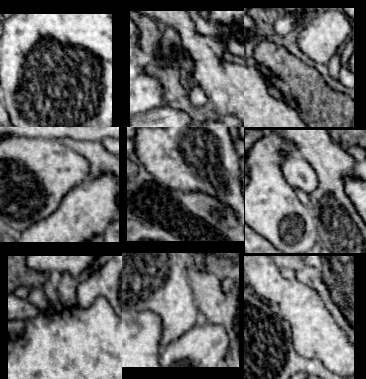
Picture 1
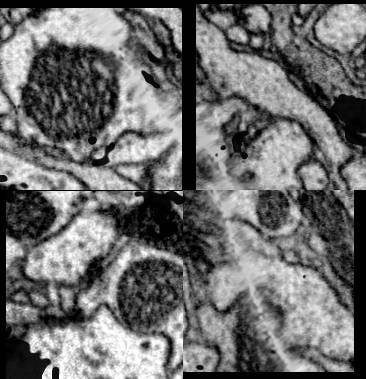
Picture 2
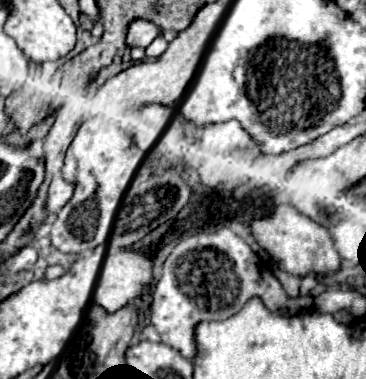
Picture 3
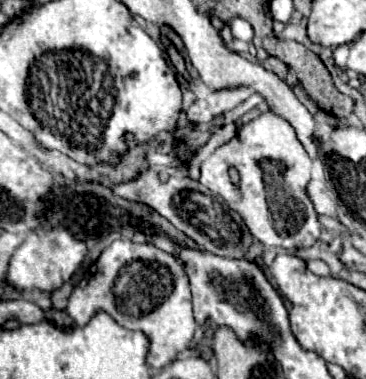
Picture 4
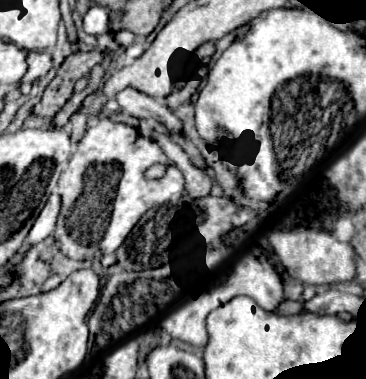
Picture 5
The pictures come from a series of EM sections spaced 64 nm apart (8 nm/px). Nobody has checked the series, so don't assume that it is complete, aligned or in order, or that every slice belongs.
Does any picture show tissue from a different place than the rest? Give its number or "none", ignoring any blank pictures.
none

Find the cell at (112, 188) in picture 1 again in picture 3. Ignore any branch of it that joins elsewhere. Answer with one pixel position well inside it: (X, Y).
(299, 246)

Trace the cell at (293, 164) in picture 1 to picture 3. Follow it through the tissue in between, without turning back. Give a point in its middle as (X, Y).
(59, 191)

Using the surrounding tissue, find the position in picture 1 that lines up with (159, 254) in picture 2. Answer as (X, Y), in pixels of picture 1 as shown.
(154, 235)

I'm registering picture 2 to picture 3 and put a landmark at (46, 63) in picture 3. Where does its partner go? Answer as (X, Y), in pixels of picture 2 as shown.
(342, 52)

